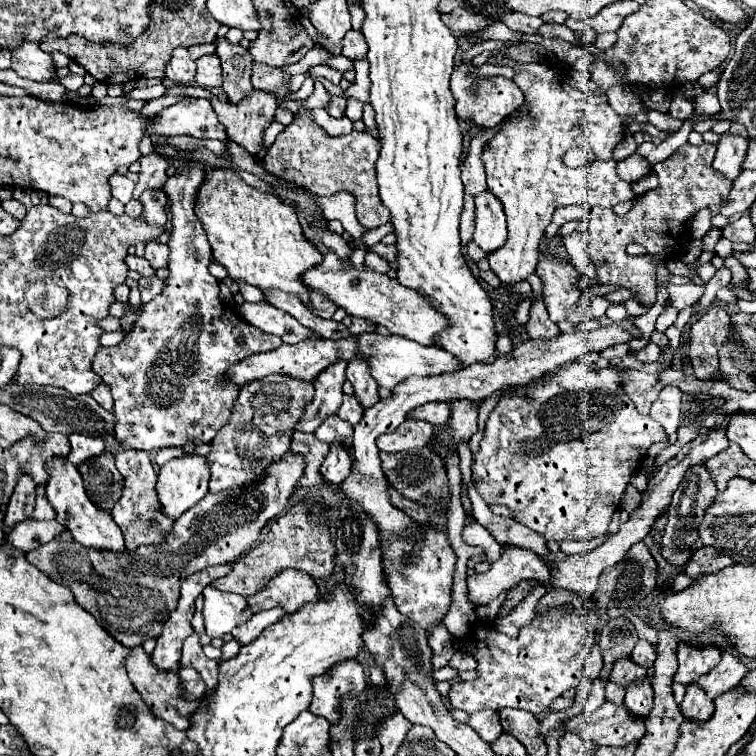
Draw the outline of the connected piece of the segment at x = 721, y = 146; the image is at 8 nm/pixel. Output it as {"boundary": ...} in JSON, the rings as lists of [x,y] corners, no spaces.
{"boundary":[[[731,131],[721,133],[719,135],[719,143],[717,143],[717,155],[713,161],[713,167],[721,173],[725,173],[727,179],[735,181],[737,175],[741,173],[741,163],[745,159],[745,151],[747,151],[747,137],[741,135],[733,135]]]}

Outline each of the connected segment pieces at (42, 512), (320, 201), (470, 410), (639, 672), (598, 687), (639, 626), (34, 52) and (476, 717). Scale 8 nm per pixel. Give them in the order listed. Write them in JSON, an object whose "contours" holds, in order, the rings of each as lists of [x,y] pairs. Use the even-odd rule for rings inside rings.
{"contours":[[[[41,483],[41,487],[37,487],[37,501],[35,501],[35,511],[33,511],[35,519],[55,519],[55,511],[53,507],[47,503],[47,495],[45,495],[45,483]]],[[[339,191],[339,193],[331,195],[331,197],[319,197],[319,195],[315,195],[315,201],[317,201],[317,207],[321,209],[321,215],[327,221],[331,221],[331,219],[341,221],[341,225],[345,227],[345,231],[353,239],[361,239],[369,231],[355,217],[355,207],[353,207],[355,199],[353,199],[351,193]]],[[[467,399],[451,401],[451,405],[453,405],[453,409],[451,409],[451,419],[449,419],[447,427],[451,427],[453,443],[457,447],[459,439],[467,441],[477,431],[477,409]]],[[[629,657],[617,659],[617,661],[613,663],[613,671],[611,671],[609,681],[627,687],[631,681],[643,679],[643,677],[645,677],[645,671],[647,671],[645,667],[637,667],[637,663],[633,663],[633,659],[629,659]]],[[[603,677],[593,679],[591,693],[587,697],[587,705],[585,705],[585,711],[583,713],[593,713],[593,711],[597,711],[605,703],[605,683],[607,681]]],[[[631,611],[627,612],[625,614],[625,617],[627,617],[633,623],[633,625],[635,625],[636,631],[640,639],[645,639],[649,641],[649,643],[657,647],[658,637],[656,629],[649,626],[640,617],[633,614],[633,612]]],[[[21,39],[21,43],[11,51],[11,55],[13,55],[11,67],[21,77],[33,81],[49,81],[55,77],[51,55],[43,53],[37,43],[29,43],[29,39]]],[[[479,711],[479,713],[473,713],[469,717],[469,725],[487,743],[493,743],[505,731],[503,725],[501,725],[501,721],[499,721],[499,715],[495,711]]]]}

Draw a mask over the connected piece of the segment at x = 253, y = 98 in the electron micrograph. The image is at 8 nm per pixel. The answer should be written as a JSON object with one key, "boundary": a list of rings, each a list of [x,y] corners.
{"boundary":[[[174,86],[168,89],[166,94],[209,99],[217,117],[219,117],[219,121],[225,125],[229,139],[235,141],[235,143],[239,143],[241,147],[245,147],[251,155],[257,155],[257,153],[261,151],[263,131],[265,131],[265,127],[273,121],[273,115],[275,115],[275,109],[277,109],[277,97],[275,97],[275,95],[269,95],[269,91],[257,91],[257,89],[251,89],[249,95],[245,95],[245,99],[241,99],[241,103],[235,103],[235,105],[231,105],[231,103],[221,103],[210,90],[199,86]]]}

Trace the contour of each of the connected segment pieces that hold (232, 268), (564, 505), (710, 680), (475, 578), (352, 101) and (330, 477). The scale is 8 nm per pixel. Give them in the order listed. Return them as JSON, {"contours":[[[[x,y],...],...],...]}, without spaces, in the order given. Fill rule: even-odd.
{"contours":[[[[215,169],[211,175],[205,175],[195,209],[213,247],[213,257],[227,269],[231,279],[245,281],[263,291],[279,289],[293,293],[309,307],[311,291],[301,283],[301,275],[317,267],[323,253],[303,235],[299,217],[291,207],[283,205],[279,197],[247,185],[233,169]]],[[[579,359],[559,367],[555,379],[533,387],[525,397],[499,399],[487,419],[481,449],[473,465],[475,485],[483,501],[509,507],[519,523],[531,525],[531,529],[541,533],[547,541],[561,543],[567,539],[593,539],[603,535],[647,447],[667,439],[659,423],[637,413],[621,385],[623,377],[625,373],[613,365],[597,367],[593,361]],[[527,463],[537,463],[537,467],[527,473]]],[[[723,649],[721,655],[723,655],[723,659],[713,669],[713,675],[703,675],[701,679],[695,681],[695,683],[699,683],[707,691],[707,695],[711,699],[715,699],[717,695],[721,695],[721,693],[729,691],[731,687],[739,685],[739,679],[743,679],[747,675],[747,671],[749,671],[745,667],[745,663],[735,653]]],[[[505,545],[501,557],[485,573],[475,573],[467,577],[469,599],[477,605],[487,605],[501,591],[511,589],[523,579],[549,579],[549,569],[545,561],[533,551],[519,545]]],[[[347,97],[347,109],[345,109],[345,115],[351,119],[351,121],[357,121],[361,119],[361,113],[363,113],[363,103],[355,97]]],[[[331,443],[329,445],[329,455],[325,457],[325,463],[321,465],[321,475],[329,483],[343,483],[343,479],[349,475],[353,459],[351,453],[341,447],[341,443]]]]}

